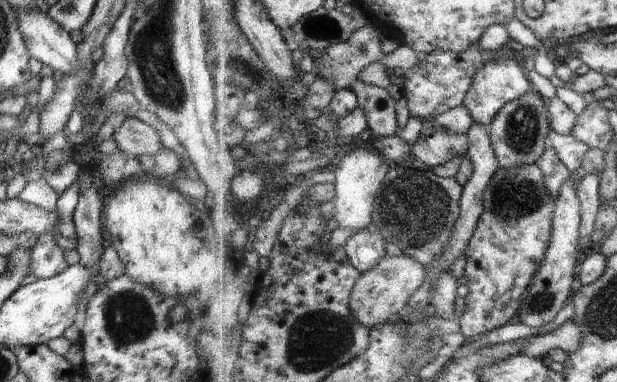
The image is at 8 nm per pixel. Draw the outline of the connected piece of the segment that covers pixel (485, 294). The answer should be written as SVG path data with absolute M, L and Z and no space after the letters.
M536 163L512 168L500 167L485 190L483 211L471 244L461 259L465 268L462 271L465 276L463 283L469 292L463 297L465 307L459 314L459 332L467 340L515 321L513 309L522 300L536 274L545 264L545 257L553 238L555 198L548 192L544 173Z

